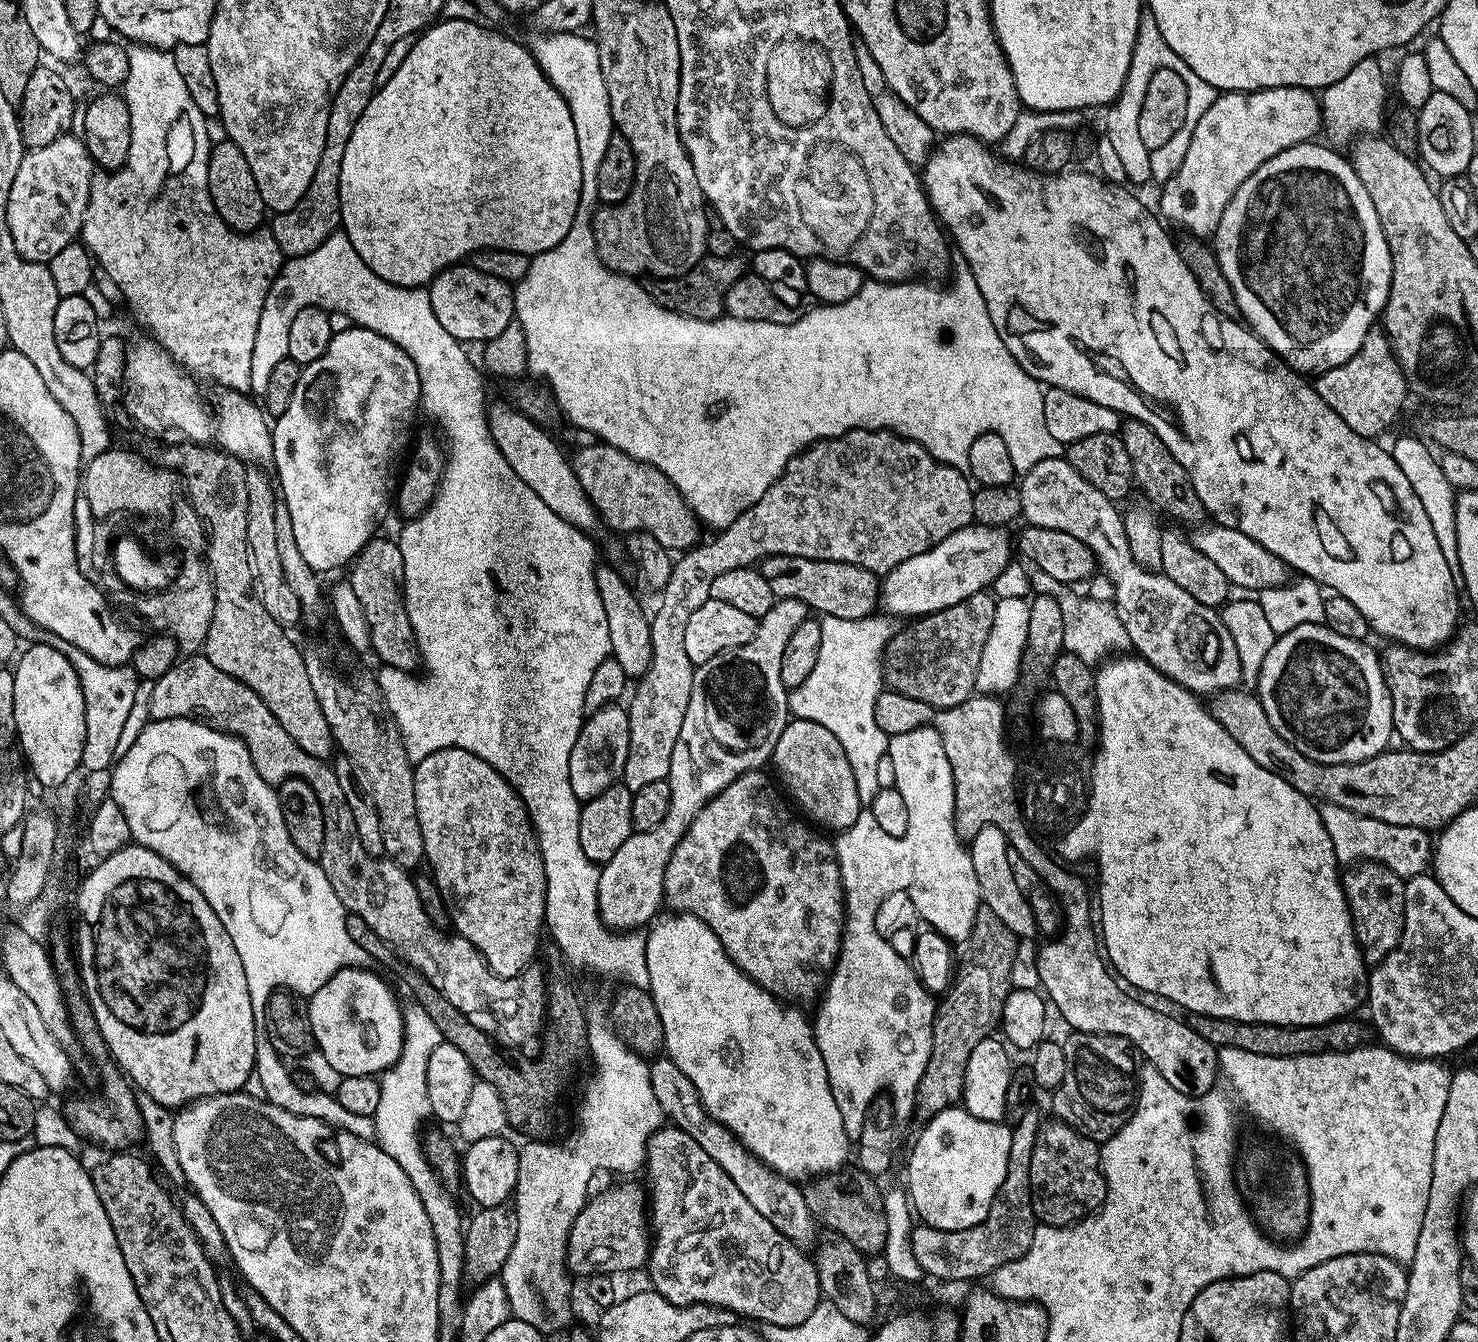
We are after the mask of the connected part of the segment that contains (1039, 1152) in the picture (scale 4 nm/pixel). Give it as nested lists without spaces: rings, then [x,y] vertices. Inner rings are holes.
[[[1045,1119],[1036,1135],[1034,1158],[1030,1158],[1030,1198],[1037,1221],[1055,1228],[1077,1224],[1100,1209],[1108,1193],[1100,1163],[1101,1145],[1069,1124]]]

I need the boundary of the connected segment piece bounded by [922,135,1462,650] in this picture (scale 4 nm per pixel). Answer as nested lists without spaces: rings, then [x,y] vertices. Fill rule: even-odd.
[[[945,135],[941,140],[944,141],[941,144],[939,141],[938,147],[928,155],[928,159],[922,165],[924,193],[932,204],[932,210],[936,219],[946,229],[955,251],[957,248],[964,255],[964,258],[962,258],[963,263],[973,269],[974,274],[978,275],[980,289],[986,290],[986,294],[989,297],[988,306],[991,308],[991,314],[994,319],[996,319],[996,328],[999,331],[1004,331],[1007,338],[1006,347],[1012,348],[1012,353],[1018,362],[1018,366],[1022,366],[1022,370],[1026,370],[1026,374],[1030,374],[1030,378],[1039,380],[1041,385],[1048,388],[1070,390],[1070,394],[1078,394],[1079,396],[1090,398],[1090,402],[1098,402],[1098,406],[1110,406],[1110,410],[1120,413],[1121,417],[1146,422],[1146,426],[1150,426],[1150,430],[1154,430],[1154,434],[1158,434],[1158,438],[1162,438],[1162,442],[1166,442],[1170,454],[1174,454],[1174,458],[1178,458],[1178,462],[1182,462],[1182,466],[1186,470],[1190,482],[1194,482],[1194,490],[1198,490],[1198,498],[1202,498],[1202,506],[1205,513],[1209,517],[1212,516],[1211,519],[1215,523],[1238,530],[1242,534],[1246,534],[1246,538],[1254,538],[1254,542],[1258,542],[1263,548],[1270,550],[1270,554],[1278,554],[1278,558],[1282,558],[1289,569],[1292,569],[1301,577],[1314,580],[1325,589],[1331,590],[1335,595],[1354,602],[1354,606],[1358,606],[1358,610],[1362,610],[1362,618],[1366,618],[1369,629],[1375,635],[1377,632],[1378,635],[1385,636],[1388,642],[1403,644],[1406,648],[1417,650],[1439,649],[1456,635],[1458,625],[1461,623],[1460,600],[1462,604],[1462,592],[1458,587],[1457,573],[1450,570],[1450,562],[1446,558],[1442,546],[1438,546],[1438,537],[1434,535],[1434,526],[1430,526],[1430,518],[1426,518],[1426,510],[1422,507],[1422,502],[1418,502],[1418,494],[1414,494],[1414,486],[1410,486],[1409,480],[1406,479],[1406,474],[1402,474],[1402,469],[1398,467],[1398,462],[1394,462],[1391,451],[1385,445],[1383,448],[1380,442],[1377,442],[1375,439],[1363,436],[1362,434],[1354,434],[1354,430],[1350,430],[1350,426],[1346,426],[1346,422],[1342,422],[1342,418],[1338,418],[1338,414],[1334,414],[1334,410],[1330,410],[1330,406],[1326,406],[1326,402],[1322,402],[1322,398],[1316,392],[1315,387],[1309,381],[1307,384],[1304,381],[1307,379],[1301,373],[1295,372],[1286,361],[1275,355],[1271,348],[1267,348],[1264,345],[1264,341],[1251,328],[1245,326],[1239,319],[1224,316],[1218,310],[1214,310],[1214,306],[1210,306],[1206,294],[1202,294],[1202,286],[1198,286],[1198,278],[1194,278],[1194,274],[1190,274],[1186,262],[1182,262],[1182,254],[1178,254],[1178,250],[1176,249],[1176,240],[1173,237],[1168,237],[1167,230],[1169,231],[1169,229],[1165,227],[1161,217],[1153,209],[1152,213],[1134,193],[1127,192],[1126,189],[1119,188],[1118,185],[1111,184],[1110,181],[1103,180],[1100,176],[1091,176],[1088,172],[1070,172],[1071,170],[1063,170],[1056,173],[1033,172],[1019,163],[1009,162],[1001,158],[993,149],[992,153],[988,149],[991,147],[985,141],[976,140],[973,136]]]

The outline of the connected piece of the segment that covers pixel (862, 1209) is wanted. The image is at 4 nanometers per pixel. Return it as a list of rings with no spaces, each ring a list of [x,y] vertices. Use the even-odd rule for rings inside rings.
[[[852,1166],[839,1172],[819,1177],[806,1190],[808,1209],[824,1227],[830,1228],[837,1237],[850,1242],[865,1257],[883,1253],[886,1246],[886,1234],[892,1231],[888,1224],[884,1200],[872,1176],[867,1175],[858,1166]]]

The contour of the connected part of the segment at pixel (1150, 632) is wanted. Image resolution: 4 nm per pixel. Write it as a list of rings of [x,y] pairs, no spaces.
[[[1055,456],[1038,462],[1038,466],[1027,469],[1025,476],[1018,480],[1020,497],[1022,498],[1022,517],[1031,527],[1046,530],[1062,530],[1062,534],[1071,534],[1078,542],[1086,542],[1090,550],[1096,554],[1098,568],[1113,580],[1112,592],[1118,618],[1129,635],[1129,642],[1135,655],[1142,657],[1150,666],[1154,666],[1166,678],[1178,682],[1190,692],[1197,694],[1215,694],[1235,689],[1241,683],[1242,666],[1238,662],[1238,649],[1234,647],[1234,638],[1230,638],[1230,630],[1222,622],[1219,611],[1210,606],[1202,606],[1198,598],[1186,594],[1182,586],[1177,586],[1166,578],[1159,570],[1149,570],[1138,566],[1134,558],[1130,558],[1130,546],[1126,542],[1126,530],[1121,509],[1106,494],[1094,490],[1074,466],[1070,466],[1067,458]]]

